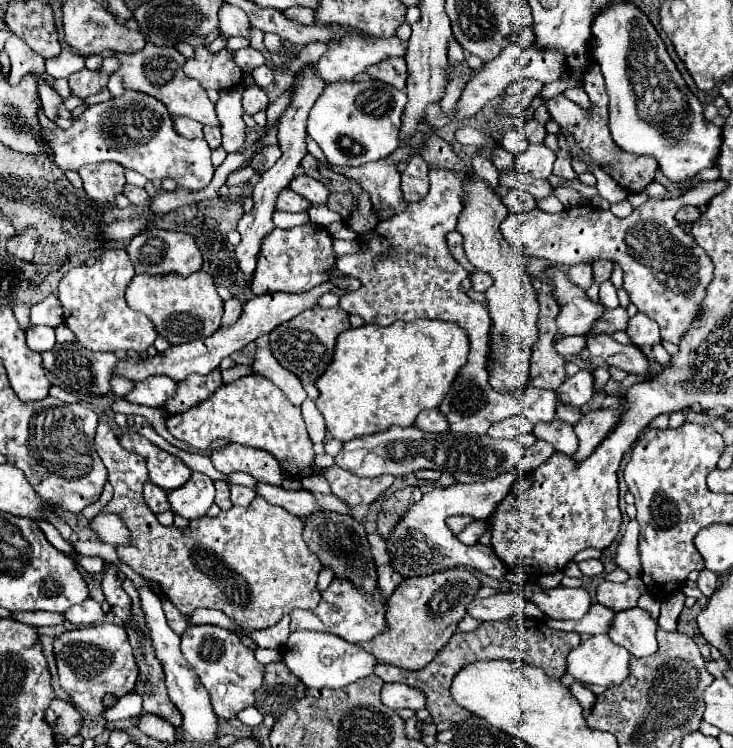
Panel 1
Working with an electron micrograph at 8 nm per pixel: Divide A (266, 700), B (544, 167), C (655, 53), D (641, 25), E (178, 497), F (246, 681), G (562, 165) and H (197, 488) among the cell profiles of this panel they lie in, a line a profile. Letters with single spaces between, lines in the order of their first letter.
A
B
C D
E H
F
G

